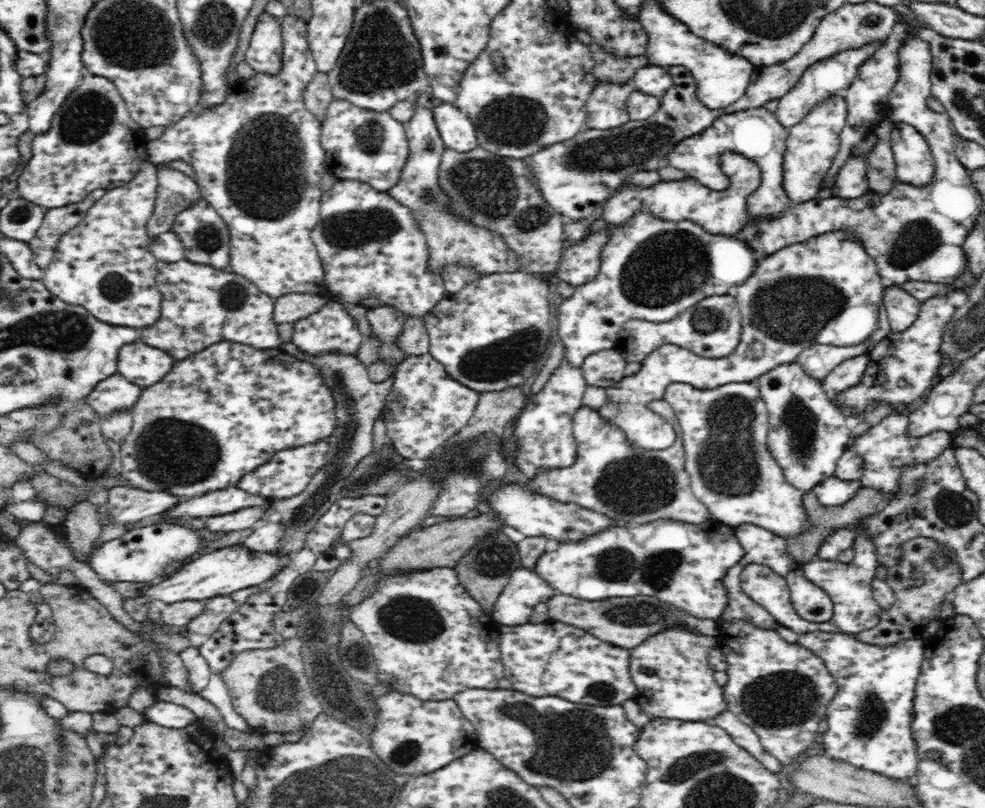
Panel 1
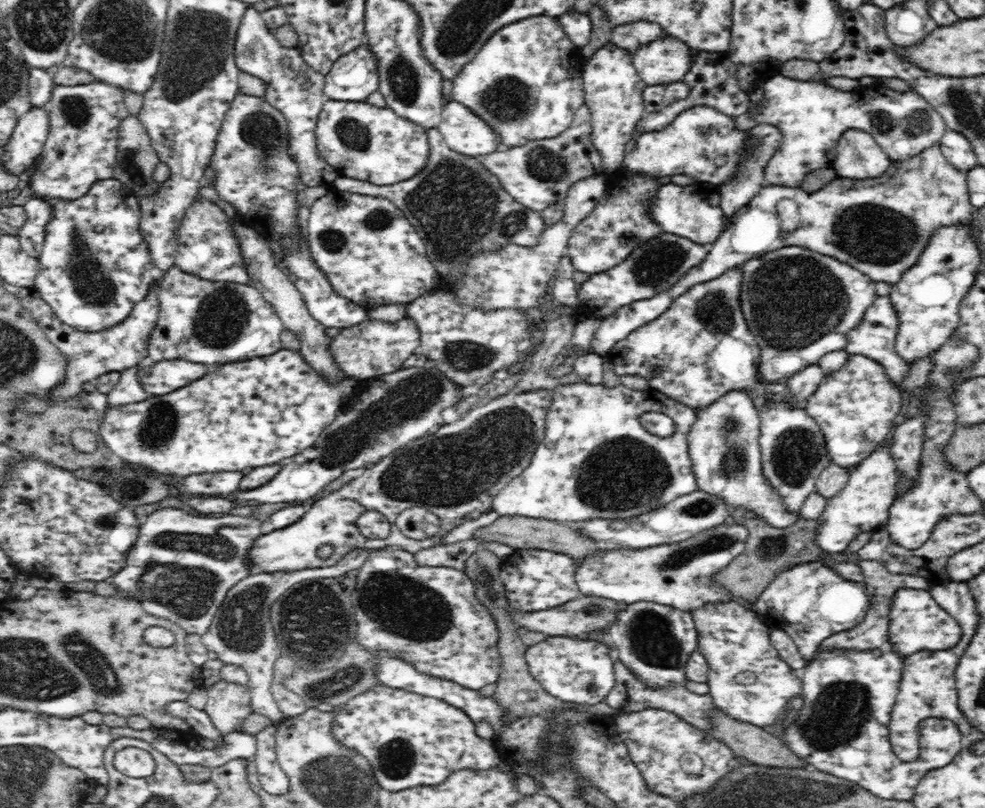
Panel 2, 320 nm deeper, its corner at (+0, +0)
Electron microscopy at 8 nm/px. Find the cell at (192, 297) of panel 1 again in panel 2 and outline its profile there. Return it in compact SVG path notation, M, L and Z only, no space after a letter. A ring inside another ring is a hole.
M174 265L164 274L157 286L159 315L149 336L148 361L175 361L182 359L217 367L228 362L265 357L282 349L280 334L285 327L274 307L254 285L234 284L202 279L182 272Z

